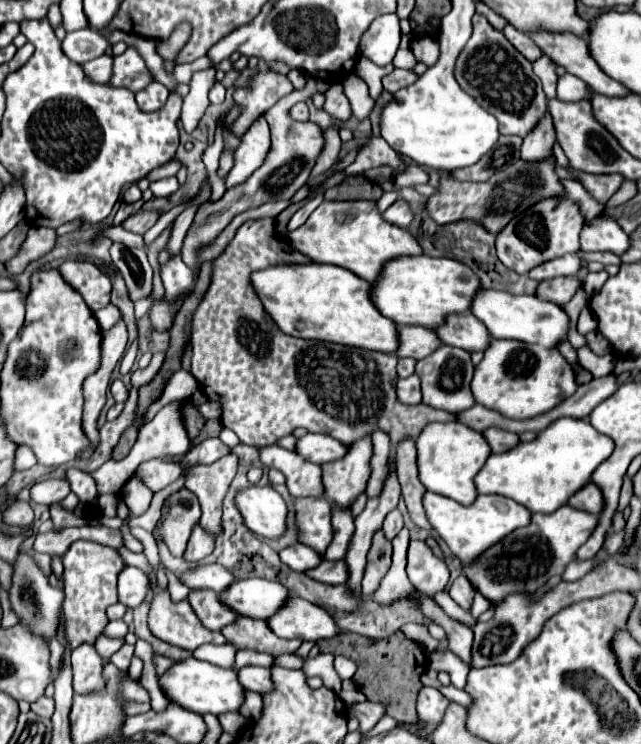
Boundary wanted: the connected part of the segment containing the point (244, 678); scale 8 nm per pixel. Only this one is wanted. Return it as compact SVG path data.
M244 666L238 672L238 682L242 684L244 690L252 690L252 692L268 692L268 688L272 688L272 678L270 678L270 670L268 668L260 668L260 666Z

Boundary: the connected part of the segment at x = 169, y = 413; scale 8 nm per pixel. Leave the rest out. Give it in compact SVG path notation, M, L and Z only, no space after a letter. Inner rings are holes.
M174 400L170 404L166 404L150 424L146 424L142 430L140 430L140 436L134 444L134 448L130 450L130 454L116 462L116 460L108 460L104 466L100 466L96 472L92 472L92 476L96 480L104 480L106 478L106 486L110 486L108 482L114 482L116 476L122 476L122 484L132 476L132 472L136 470L136 464L144 462L144 460L150 460L152 456L178 456L178 454L184 454L188 448L190 448L190 438L188 438L188 432L186 432L186 426L184 426L184 416L182 416L182 400Z

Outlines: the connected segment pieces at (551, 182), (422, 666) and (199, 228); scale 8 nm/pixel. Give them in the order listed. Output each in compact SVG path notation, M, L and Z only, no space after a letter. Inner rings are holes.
M550 156L548 160L538 160L538 162L518 160L506 170L496 172L486 182L460 182L452 174L448 174L446 178L440 178L440 186L436 194L428 198L426 208L432 220L440 226L460 220L472 220L496 236L500 230L506 228L506 224L514 216L522 214L536 202L546 198L562 198L562 196L564 196L564 186L556 174L556 158Z
M394 632L390 638L384 640L368 640L360 634L336 634L330 640L318 640L320 652L334 652L352 658L358 664L354 680L358 688L364 692L368 702L380 702L386 706L386 714L396 718L398 722L416 722L416 698L422 688L420 676L428 668L426 650L404 638L404 634Z
M309 77L303 89L294 90L281 98L264 114L264 118L266 118L266 122L270 126L270 134L272 134L272 148L268 152L268 160L244 184L240 184L236 188L230 188L218 202L202 204L200 210L196 212L196 218L194 218L186 238L184 238L180 255L184 263L194 273L197 273L201 266L198 258L200 246L210 244L230 224L230 220L236 214L240 214L240 212L244 212L248 208L262 206L266 202L288 200L302 188L302 184L306 184L306 180L310 176L310 170L316 164L316 158L318 158L318 154L322 150L322 130L312 122L292 120L290 118L290 108L298 102L304 102L311 98L316 92L327 92L328 88L328 82L320 80L320 78Z

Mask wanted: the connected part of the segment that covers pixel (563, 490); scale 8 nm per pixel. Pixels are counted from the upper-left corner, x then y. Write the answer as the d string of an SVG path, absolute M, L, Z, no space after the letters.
M560 418L538 432L532 442L518 442L508 452L490 454L474 476L478 494L500 494L526 506L530 512L554 512L568 496L590 482L592 472L612 454L612 440L592 428L588 420Z

